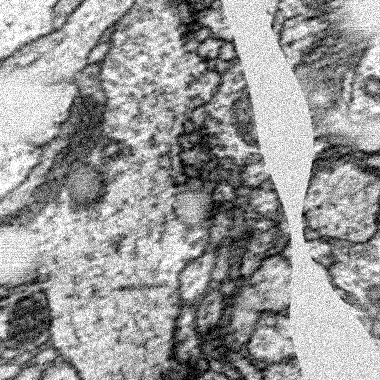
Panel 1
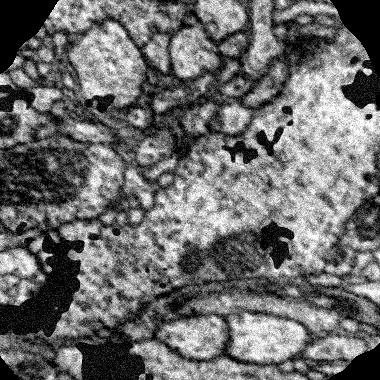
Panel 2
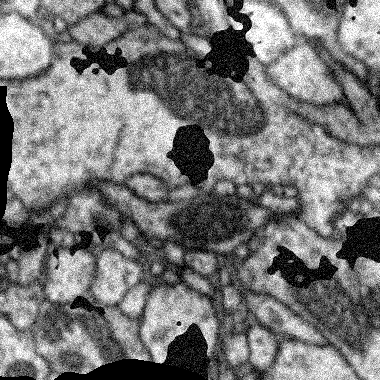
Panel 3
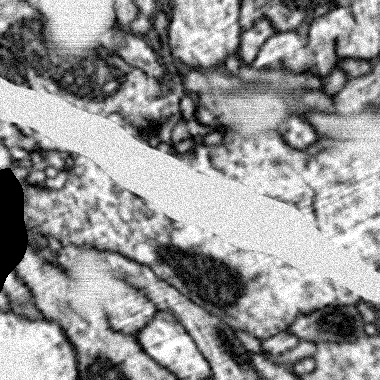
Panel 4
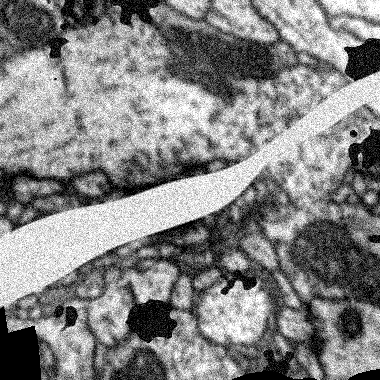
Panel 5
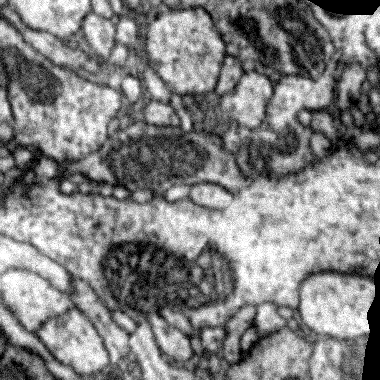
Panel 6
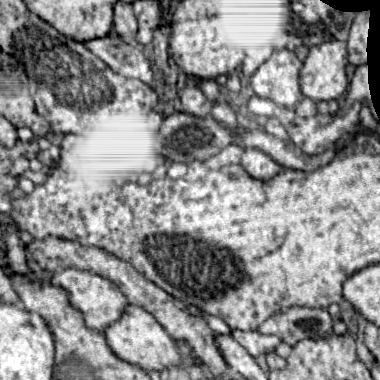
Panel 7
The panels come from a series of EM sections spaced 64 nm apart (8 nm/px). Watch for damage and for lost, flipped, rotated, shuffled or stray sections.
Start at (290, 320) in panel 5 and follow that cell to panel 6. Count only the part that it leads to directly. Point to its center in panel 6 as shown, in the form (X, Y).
(101, 33)

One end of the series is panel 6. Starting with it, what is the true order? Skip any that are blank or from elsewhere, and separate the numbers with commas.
6, 3, 7, 4, 2, 1, 5

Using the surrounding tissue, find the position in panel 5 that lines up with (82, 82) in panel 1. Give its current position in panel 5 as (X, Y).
(283, 53)

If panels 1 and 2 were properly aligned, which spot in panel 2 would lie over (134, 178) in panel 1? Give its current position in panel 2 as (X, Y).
(199, 230)

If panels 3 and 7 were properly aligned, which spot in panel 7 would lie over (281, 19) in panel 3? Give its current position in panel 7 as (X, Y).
(115, 348)

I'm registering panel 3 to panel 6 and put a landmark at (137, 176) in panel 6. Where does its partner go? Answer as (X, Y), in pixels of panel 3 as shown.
(225, 204)

